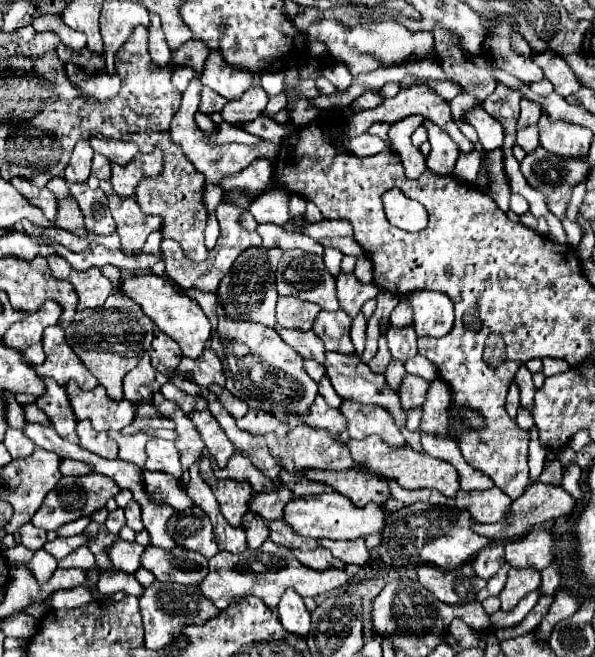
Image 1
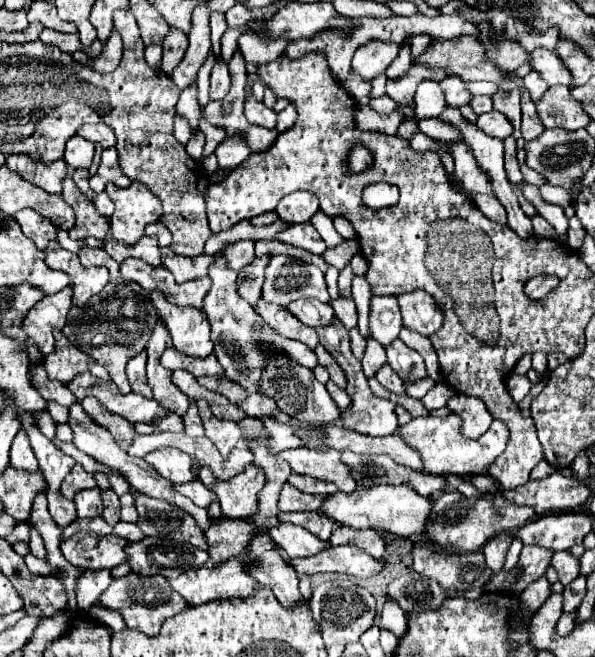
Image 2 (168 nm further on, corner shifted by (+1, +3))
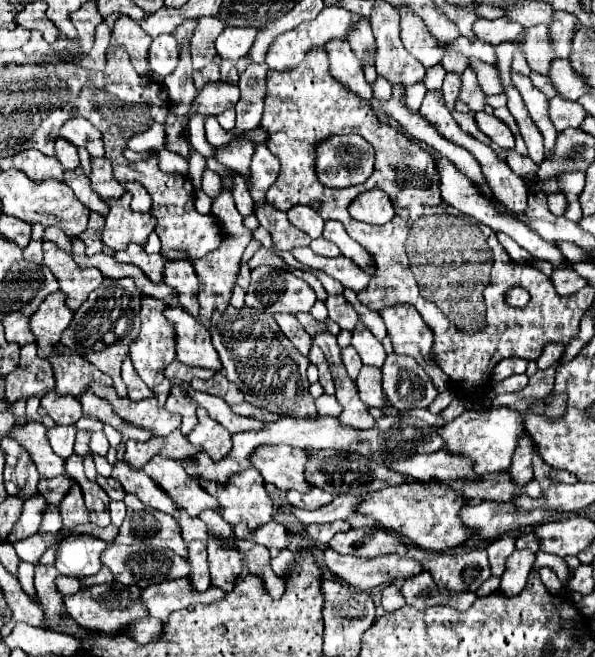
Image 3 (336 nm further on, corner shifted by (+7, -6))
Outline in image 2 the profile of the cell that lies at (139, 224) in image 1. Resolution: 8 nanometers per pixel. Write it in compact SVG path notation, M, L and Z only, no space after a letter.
M131 182L129 188L107 184L105 192L115 204L115 212L111 216L113 240L135 244L143 238L145 226L157 222L163 216L161 202L141 182Z

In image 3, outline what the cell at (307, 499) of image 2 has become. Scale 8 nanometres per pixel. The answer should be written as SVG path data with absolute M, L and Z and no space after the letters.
M339 495L329 505L319 507L315 511L293 509L293 513L303 525L309 525L309 523L333 523L337 519L349 519L355 513L355 509L359 509L359 503L361 503L361 499L357 499L357 497Z

